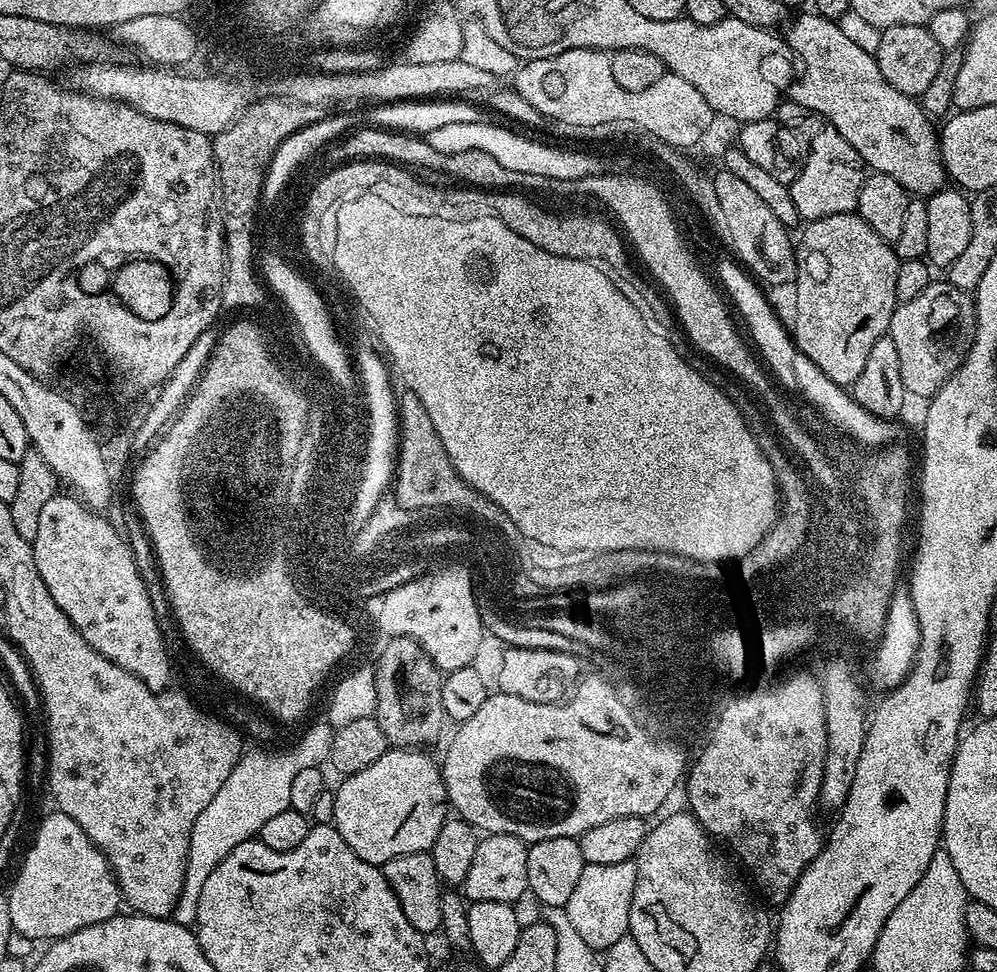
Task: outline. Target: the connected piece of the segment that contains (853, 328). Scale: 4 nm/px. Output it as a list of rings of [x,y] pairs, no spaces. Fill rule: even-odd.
[[[855,212],[830,214],[826,218],[810,220],[803,225],[803,228],[804,233],[801,234],[800,240],[798,236],[798,247],[796,248],[796,278],[794,281],[794,289],[796,288],[795,345],[799,348],[799,352],[806,354],[806,358],[810,358],[810,362],[814,362],[814,366],[818,366],[818,370],[822,370],[822,374],[826,374],[826,378],[830,378],[838,385],[850,386],[856,381],[858,374],[862,374],[862,370],[866,370],[866,362],[870,358],[870,350],[874,350],[874,342],[878,342],[878,338],[882,338],[890,326],[890,318],[894,314],[898,303],[894,294],[894,278],[898,278],[900,261],[896,259],[895,247],[878,234],[874,234],[871,226]]]

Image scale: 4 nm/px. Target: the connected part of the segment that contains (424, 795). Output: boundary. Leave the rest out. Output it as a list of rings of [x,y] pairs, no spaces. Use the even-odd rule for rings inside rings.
[[[392,748],[384,752],[382,758],[378,758],[378,762],[374,762],[374,766],[366,766],[366,770],[362,770],[353,776],[343,777],[339,782],[340,789],[335,789],[334,795],[336,801],[334,802],[334,814],[332,819],[334,827],[338,830],[338,834],[342,834],[342,838],[346,842],[346,846],[350,846],[350,850],[354,850],[354,854],[358,854],[358,858],[362,858],[366,862],[383,866],[386,862],[390,862],[390,858],[398,858],[398,854],[418,854],[419,852],[426,852],[434,846],[434,838],[438,838],[438,830],[442,830],[446,819],[444,808],[448,804],[448,795],[444,789],[444,773],[441,765],[432,756],[427,756],[427,751],[411,750],[408,748]]]

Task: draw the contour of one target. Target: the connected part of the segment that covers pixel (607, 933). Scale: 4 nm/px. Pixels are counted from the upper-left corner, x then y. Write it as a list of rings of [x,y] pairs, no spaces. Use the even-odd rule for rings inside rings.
[[[635,859],[626,862],[614,862],[610,866],[585,864],[578,886],[570,893],[564,904],[564,910],[574,925],[574,930],[586,942],[586,946],[597,950],[605,950],[623,936],[629,935],[630,902],[634,898],[636,885]]]

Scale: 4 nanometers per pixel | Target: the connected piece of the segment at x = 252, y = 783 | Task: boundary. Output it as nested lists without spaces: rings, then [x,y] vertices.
[[[321,722],[316,724],[300,741],[297,742],[293,748],[284,748],[281,752],[264,752],[268,750],[258,750],[262,752],[248,752],[245,751],[240,757],[240,761],[234,766],[234,770],[230,770],[230,778],[226,778],[226,782],[222,782],[222,787],[218,790],[218,794],[214,794],[214,798],[210,798],[209,804],[206,806],[206,810],[202,810],[202,814],[198,814],[198,818],[194,822],[194,830],[190,834],[190,850],[188,851],[188,861],[186,862],[186,878],[184,879],[184,885],[180,891],[180,897],[176,903],[176,910],[174,913],[174,919],[180,924],[186,924],[189,926],[195,925],[196,915],[198,914],[198,898],[202,894],[202,886],[206,886],[206,878],[210,878],[210,874],[214,874],[214,870],[218,866],[218,862],[222,862],[222,858],[226,858],[226,854],[230,854],[230,850],[234,850],[234,846],[242,846],[242,842],[259,837],[262,826],[266,826],[266,822],[269,818],[275,818],[276,815],[282,814],[282,810],[290,808],[290,785],[294,783],[294,777],[297,776],[302,770],[307,768],[315,768],[323,765],[328,760],[328,751],[332,745],[333,727],[327,722]]]

